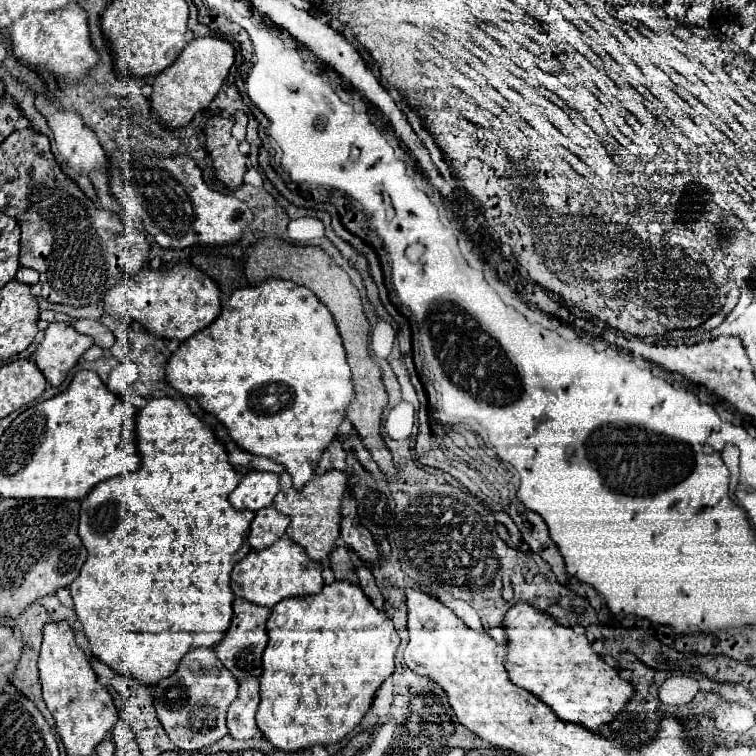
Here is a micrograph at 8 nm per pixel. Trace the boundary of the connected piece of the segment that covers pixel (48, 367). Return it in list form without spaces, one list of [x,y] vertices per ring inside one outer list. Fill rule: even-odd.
[[[54,322],[34,352],[34,362],[50,386],[60,386],[80,356],[92,346],[92,338],[78,334],[70,324]]]

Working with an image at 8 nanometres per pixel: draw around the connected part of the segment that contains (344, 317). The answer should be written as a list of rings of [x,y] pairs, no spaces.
[[[268,236],[258,240],[246,256],[246,278],[250,284],[260,284],[266,278],[284,278],[292,280],[308,290],[312,290],[318,300],[332,312],[338,330],[342,330],[344,348],[348,354],[348,364],[352,368],[352,382],[356,390],[356,398],[348,406],[348,420],[352,422],[354,430],[360,434],[364,446],[370,450],[372,458],[380,466],[382,474],[386,478],[398,478],[402,472],[396,468],[392,460],[392,452],[384,446],[384,438],[380,434],[382,426],[382,412],[388,406],[388,394],[382,384],[382,370],[376,364],[376,360],[368,354],[368,334],[370,324],[362,310],[362,300],[358,288],[352,284],[350,276],[318,246],[296,246],[290,242],[284,242],[280,238]]]

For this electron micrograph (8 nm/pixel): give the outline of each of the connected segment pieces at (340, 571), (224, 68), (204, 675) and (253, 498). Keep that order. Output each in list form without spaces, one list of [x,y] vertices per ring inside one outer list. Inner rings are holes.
[[[336,546],[330,554],[330,568],[336,576],[336,580],[350,580],[352,584],[358,584],[356,576],[356,564],[350,562],[350,552],[346,546]]]
[[[194,38],[178,56],[178,60],[160,72],[152,84],[152,108],[170,128],[186,126],[198,112],[206,110],[220,92],[230,66],[234,64],[234,46],[224,38]]]
[[[212,648],[190,650],[178,664],[178,670],[154,684],[152,690],[158,720],[178,748],[194,752],[218,742],[228,734],[226,708],[238,694],[238,682],[214,656]]]
[[[250,472],[246,474],[238,488],[228,496],[234,510],[260,510],[272,506],[278,492],[278,474],[274,472]]]

